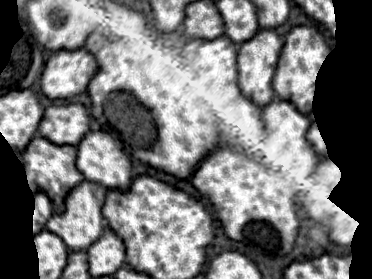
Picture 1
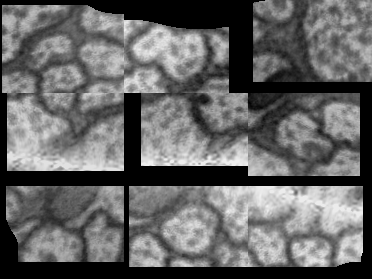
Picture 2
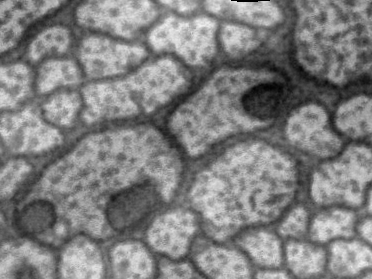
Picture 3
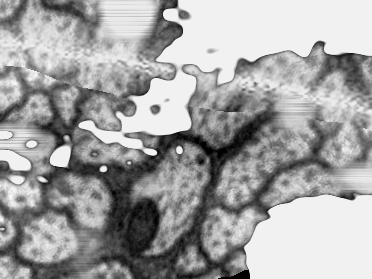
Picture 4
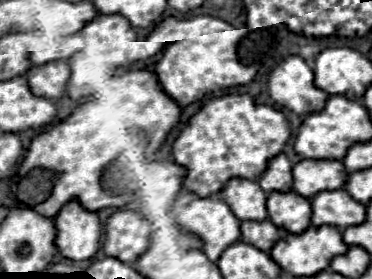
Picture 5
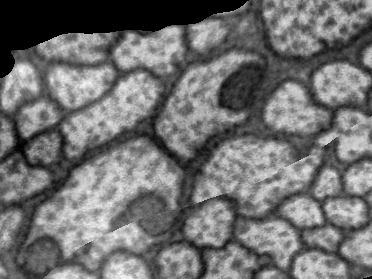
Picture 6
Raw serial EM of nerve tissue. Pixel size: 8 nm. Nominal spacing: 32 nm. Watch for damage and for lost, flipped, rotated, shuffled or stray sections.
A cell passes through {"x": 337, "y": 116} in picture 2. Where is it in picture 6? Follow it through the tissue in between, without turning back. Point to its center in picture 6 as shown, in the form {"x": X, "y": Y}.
{"x": 340, "y": 84}

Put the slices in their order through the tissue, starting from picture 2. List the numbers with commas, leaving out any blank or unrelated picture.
2, 4, 5, 1, 6, 3

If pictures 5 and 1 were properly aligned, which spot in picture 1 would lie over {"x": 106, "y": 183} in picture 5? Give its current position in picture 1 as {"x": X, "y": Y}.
{"x": 116, "y": 97}

